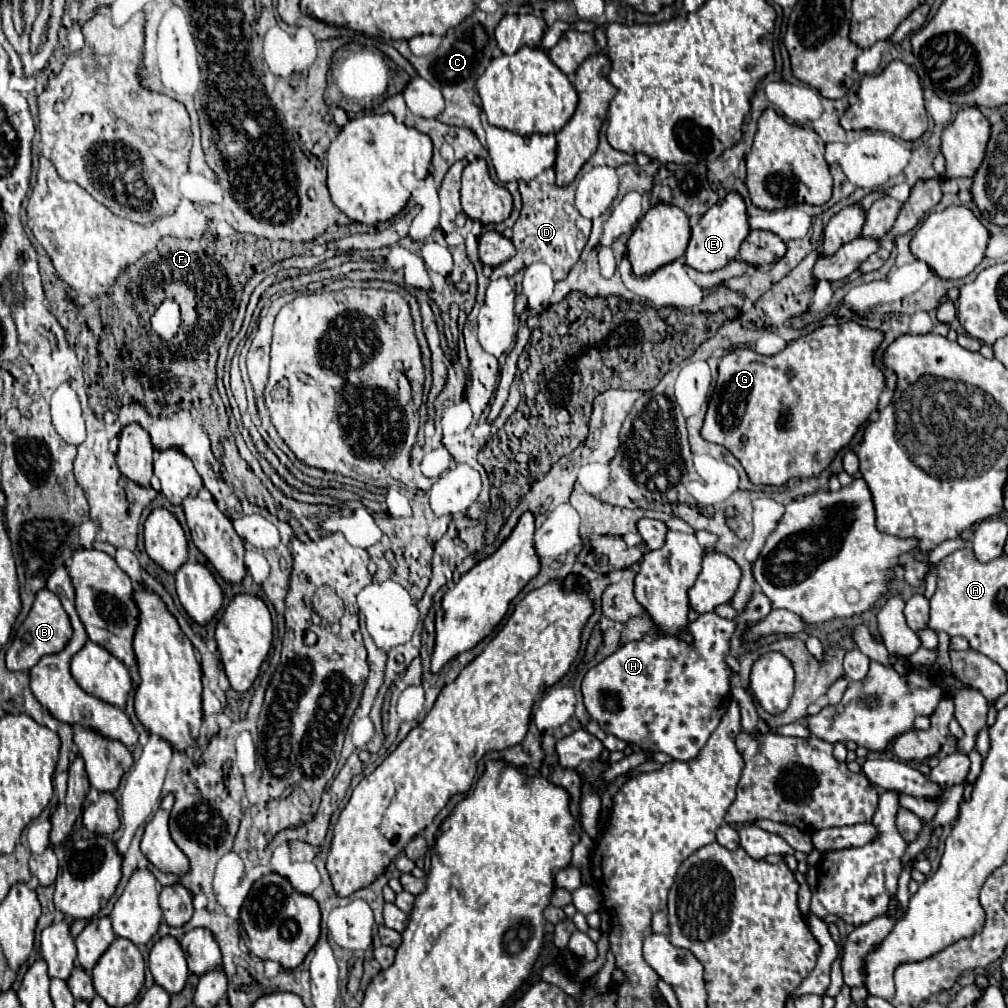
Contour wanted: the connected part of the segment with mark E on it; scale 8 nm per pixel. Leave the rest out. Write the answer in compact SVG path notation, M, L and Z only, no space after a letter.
M728 193L724 201L712 205L700 219L700 223L692 229L692 237L686 249L686 265L708 273L722 269L730 261L736 259L738 249L742 241L748 237L750 225L748 225L748 215L746 215L746 203L738 193Z

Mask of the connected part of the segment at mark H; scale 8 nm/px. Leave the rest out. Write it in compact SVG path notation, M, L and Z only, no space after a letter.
M702 613L696 621L688 621L688 631L692 635L690 643L676 635L658 635L652 643L624 643L618 651L592 667L582 679L584 705L592 721L596 721L606 733L612 733L646 753L662 751L676 761L698 757L730 705L730 679L734 671L726 663L726 657L730 653L730 637L734 629L736 621L720 619L716 613Z

